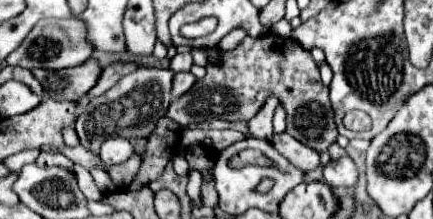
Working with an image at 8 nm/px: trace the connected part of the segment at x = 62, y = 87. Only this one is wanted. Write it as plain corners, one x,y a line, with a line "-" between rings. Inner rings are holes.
87,59
87,63
81,63
71,69
33,69
33,75
37,75
37,81
43,85
45,93
55,101
79,101
83,99
89,89
97,83
101,75
101,67
97,59

